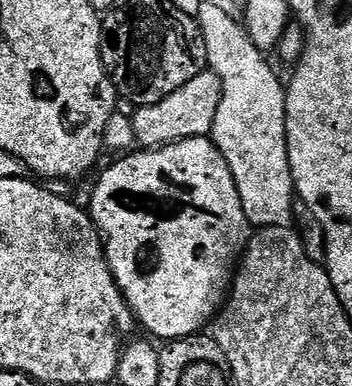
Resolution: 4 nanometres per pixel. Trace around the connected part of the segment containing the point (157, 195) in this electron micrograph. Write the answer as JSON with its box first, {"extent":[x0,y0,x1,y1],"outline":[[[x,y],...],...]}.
{"extent":[90,137,250,340],"outline":[[[211,137],[187,138],[181,142],[175,142],[169,146],[158,146],[155,148],[144,148],[137,152],[128,152],[113,164],[109,170],[99,171],[100,179],[96,182],[96,187],[92,190],[92,206],[90,213],[96,229],[100,232],[100,237],[104,239],[104,255],[108,257],[108,266],[112,270],[114,280],[118,288],[128,301],[128,306],[132,309],[132,316],[141,327],[145,326],[151,337],[164,338],[163,340],[175,340],[178,338],[190,338],[193,334],[201,333],[220,313],[228,296],[236,268],[241,254],[248,246],[250,237],[250,223],[243,210],[243,201],[239,196],[238,188],[235,186],[234,176],[223,158],[222,152],[216,147]]]}

